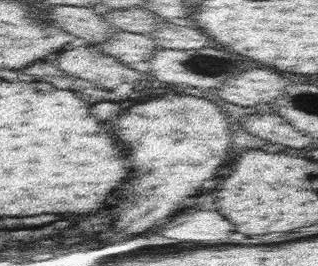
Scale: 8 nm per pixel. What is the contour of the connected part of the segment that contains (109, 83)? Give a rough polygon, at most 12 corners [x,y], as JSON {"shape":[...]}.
{"shape":[[95,44],[62,51],[58,67],[108,90],[140,72]]}

